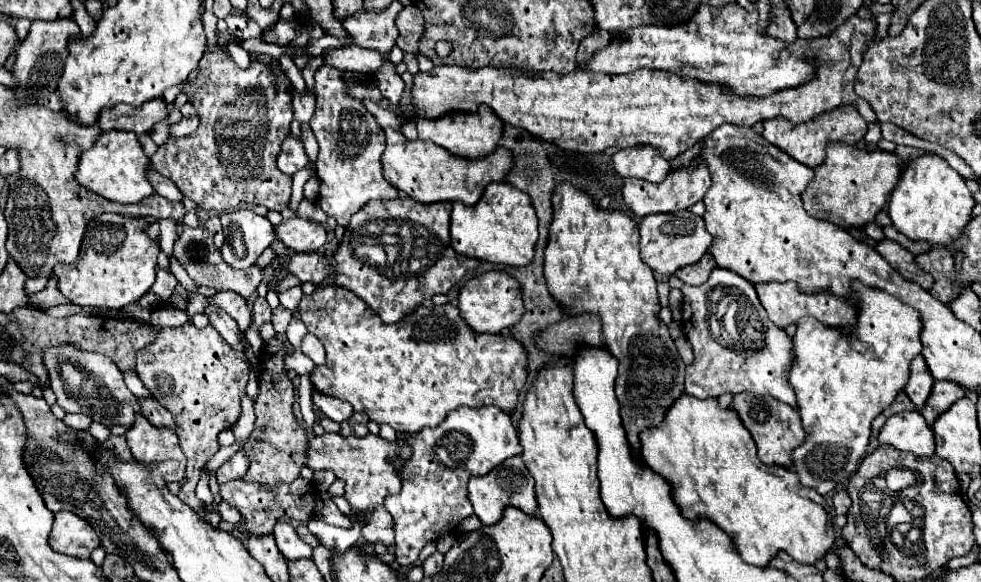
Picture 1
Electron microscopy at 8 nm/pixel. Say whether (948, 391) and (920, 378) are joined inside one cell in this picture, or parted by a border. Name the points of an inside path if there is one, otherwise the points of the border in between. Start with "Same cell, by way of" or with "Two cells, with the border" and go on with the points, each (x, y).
Two cells, with the border (921, 411), (921, 408), (927, 403), (933, 391), (933, 384), (936, 381)

